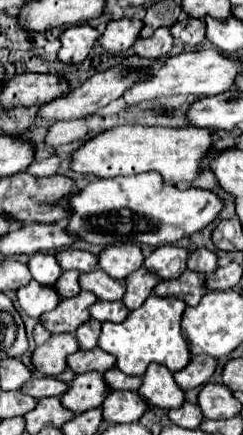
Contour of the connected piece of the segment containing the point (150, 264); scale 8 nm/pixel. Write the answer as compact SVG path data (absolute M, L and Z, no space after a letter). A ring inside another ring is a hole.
M167 244L167 246L159 246L151 252L149 258L145 258L145 268L159 274L159 278L163 280L169 280L169 278L177 278L179 272L173 272L171 270L171 262L173 260L181 260L181 272L185 270L185 260L187 260L187 252L185 248L181 246L173 246L173 244Z

